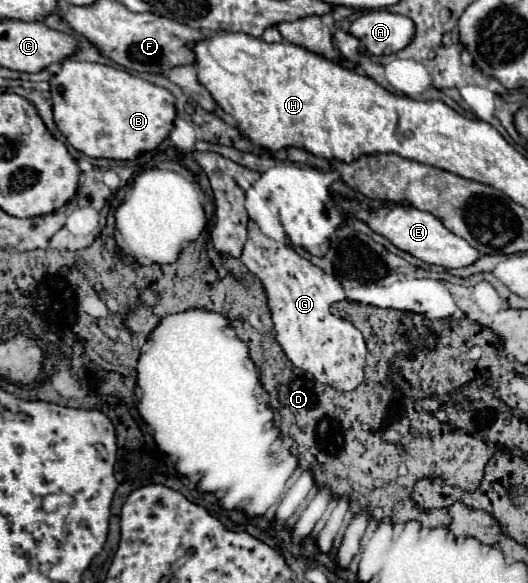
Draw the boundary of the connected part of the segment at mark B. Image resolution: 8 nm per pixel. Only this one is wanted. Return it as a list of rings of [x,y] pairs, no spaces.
[[[68,58],[62,62],[60,74],[50,80],[54,122],[58,130],[66,136],[66,140],[80,152],[92,158],[110,158],[110,160],[134,160],[142,152],[154,150],[174,128],[176,120],[176,104],[174,96],[166,92],[166,88],[154,86],[138,76],[128,74],[126,70],[118,70],[106,64],[96,62],[80,62]]]

